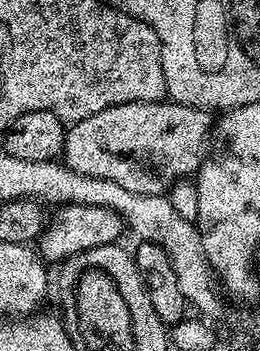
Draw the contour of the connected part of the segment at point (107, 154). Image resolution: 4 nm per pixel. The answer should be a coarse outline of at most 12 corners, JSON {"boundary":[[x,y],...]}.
{"boundary":[[115,104],[66,129],[63,161],[168,195],[207,157],[210,111]]}

